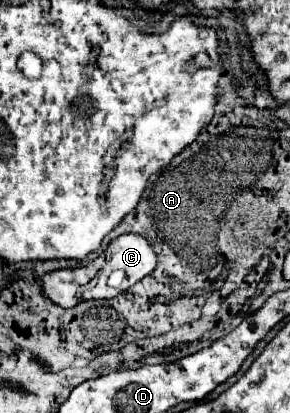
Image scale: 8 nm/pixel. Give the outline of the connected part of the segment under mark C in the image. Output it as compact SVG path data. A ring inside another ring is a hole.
M123 234L115 238L103 254L99 254L87 266L75 270L55 270L43 276L43 292L61 308L73 308L83 300L93 298L115 298L117 294L131 288L143 276L149 276L159 264L159 254L141 234Z

